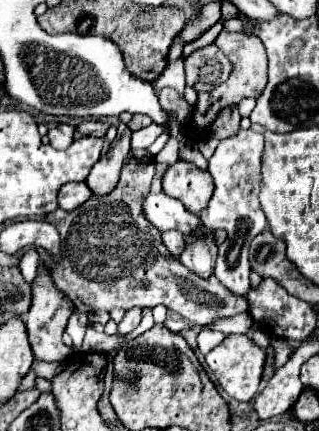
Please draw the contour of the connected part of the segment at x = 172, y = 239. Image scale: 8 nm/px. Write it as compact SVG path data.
M164 231L164 233L162 233L162 241L164 241L164 245L168 247L168 251L170 251L174 257L178 257L178 255L184 251L184 245L186 245L184 235L182 235L180 231Z

